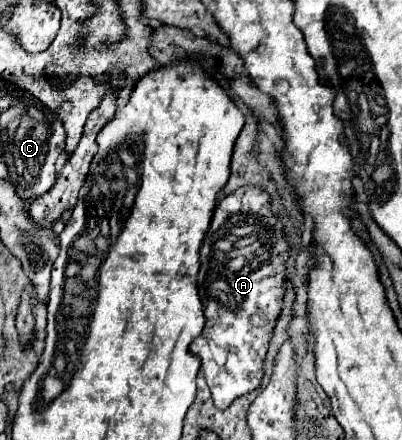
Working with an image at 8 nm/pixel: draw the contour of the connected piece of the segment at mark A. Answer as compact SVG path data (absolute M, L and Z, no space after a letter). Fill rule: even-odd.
M242 186L234 194L224 196L212 216L210 228L204 236L202 248L200 248L200 272L198 272L198 292L204 302L204 316L206 326L202 334L194 340L192 348L194 354L202 360L202 370L206 384L212 392L214 404L218 408L226 408L234 398L244 396L252 392L262 378L262 362L264 354L268 350L268 342L272 336L272 328L276 322L276 316L280 314L280 304L284 296L284 262L288 258L288 244L282 238L282 224L276 220L274 212L270 210L270 198L268 194L258 186ZM212 238L252 238L250 246L234 248L230 252L214 250Z

